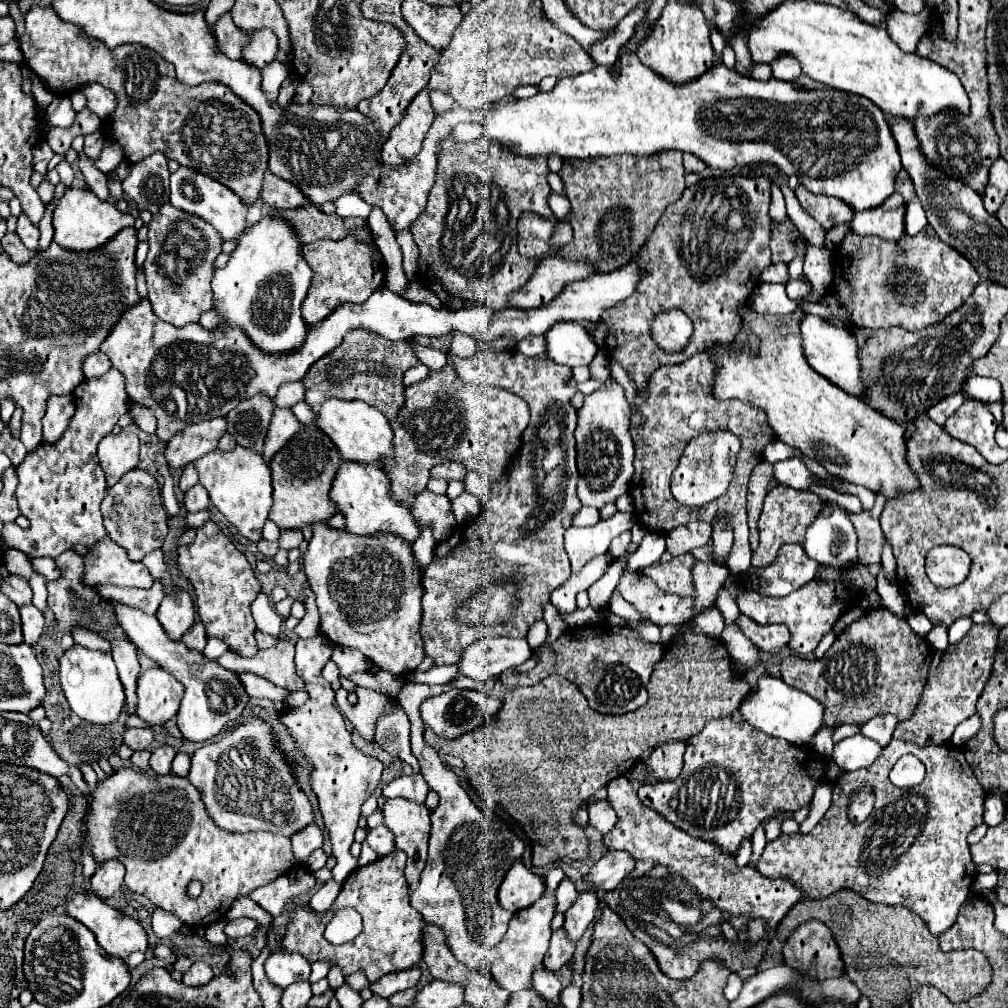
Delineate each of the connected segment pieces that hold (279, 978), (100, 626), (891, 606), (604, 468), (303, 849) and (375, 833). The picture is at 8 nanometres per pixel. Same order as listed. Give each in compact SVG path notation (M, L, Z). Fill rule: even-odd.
M275 952L265 960L265 976L273 986L287 988L293 982L307 980L311 964L301 954Z
M65 550L63 554L59 554L55 558L55 564L57 568L61 570L61 578L57 582L49 582L47 584L47 604L49 608L53 610L57 622L59 622L59 630L61 634L69 634L71 632L71 626L79 624L79 626L85 626L89 628L91 632L95 634L101 634L101 636L109 636L109 638L119 638L121 632L117 630L117 624L113 620L113 612L107 604L107 600L99 598L97 592L91 588L91 586L83 586L81 584L81 574L83 574L83 556L79 556L77 552L73 550Z
M881 567L879 574L876 577L877 587L876 591L881 597L882 606L890 610L893 614L904 618L910 614L910 605L905 598L903 592L900 593L899 589L896 589L895 585L887 582L884 570ZM909 610L909 612L907 612Z
M611 384L585 396L585 404L579 410L579 420L575 428L577 440L577 468L579 468L579 488L577 494L585 506L603 508L607 502L615 502L621 494L629 490L633 474L633 440L629 436L631 406L625 398L623 386Z
M311 824L311 826L305 826L303 830L299 830L299 834L291 836L291 842L293 842L293 852L295 852L295 856L297 856L301 862L305 862L307 856L309 856L313 850L321 848L321 844L323 844L323 832L321 832L315 824Z
M377 826L377 828L369 830L365 842L377 852L377 856L385 856L385 854L391 854L395 850L393 834L385 826Z

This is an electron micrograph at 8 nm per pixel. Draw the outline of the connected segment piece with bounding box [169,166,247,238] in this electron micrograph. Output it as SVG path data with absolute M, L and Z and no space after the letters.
M183 166L177 172L171 174L169 184L171 184L169 202L175 208L181 208L185 212L191 212L191 214L207 220L209 224L215 226L215 230L223 238L237 238L239 236L239 232L245 226L247 208L241 204L241 200L231 190L227 190L227 186L223 186L223 184L211 180L209 176L203 176L203 174L195 172L195 170L191 170L191 168L183 168Z

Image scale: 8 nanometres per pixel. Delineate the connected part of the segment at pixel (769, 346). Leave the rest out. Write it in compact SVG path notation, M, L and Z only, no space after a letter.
M741 302L739 316L743 330L757 336L759 346L751 352L747 336L737 348L735 342L731 342L713 344L707 350L715 364L715 398L739 398L755 408L763 408L777 440L817 460L831 476L861 484L873 492L883 492L885 498L917 488L917 478L905 460L905 428L845 394L807 364L799 338L801 308L785 316L773 316L757 314L749 302Z

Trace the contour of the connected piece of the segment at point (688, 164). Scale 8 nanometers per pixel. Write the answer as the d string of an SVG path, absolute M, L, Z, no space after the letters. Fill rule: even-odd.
M683 154L683 164L685 164L685 170L687 172L703 172L705 170L705 166L703 166L703 160L699 160L699 158L695 158L693 154Z

